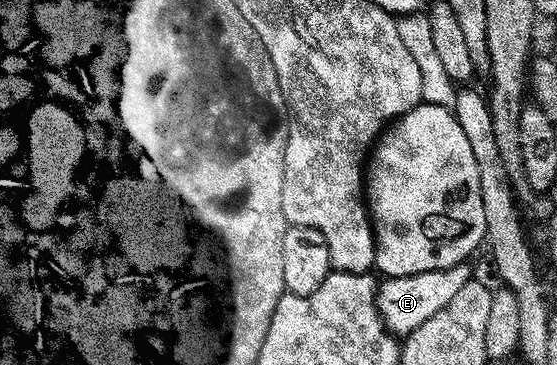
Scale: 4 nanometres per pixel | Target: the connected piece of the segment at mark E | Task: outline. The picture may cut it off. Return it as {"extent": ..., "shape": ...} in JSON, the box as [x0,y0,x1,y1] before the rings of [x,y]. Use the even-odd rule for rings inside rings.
{"extent":[378,262,472,338],"shape":[[[463,262],[450,268],[441,268],[431,272],[421,272],[411,276],[387,276],[378,285],[378,313],[386,323],[386,329],[395,337],[405,338],[416,326],[428,322],[436,310],[444,310],[448,302],[472,279],[471,265]]]}

